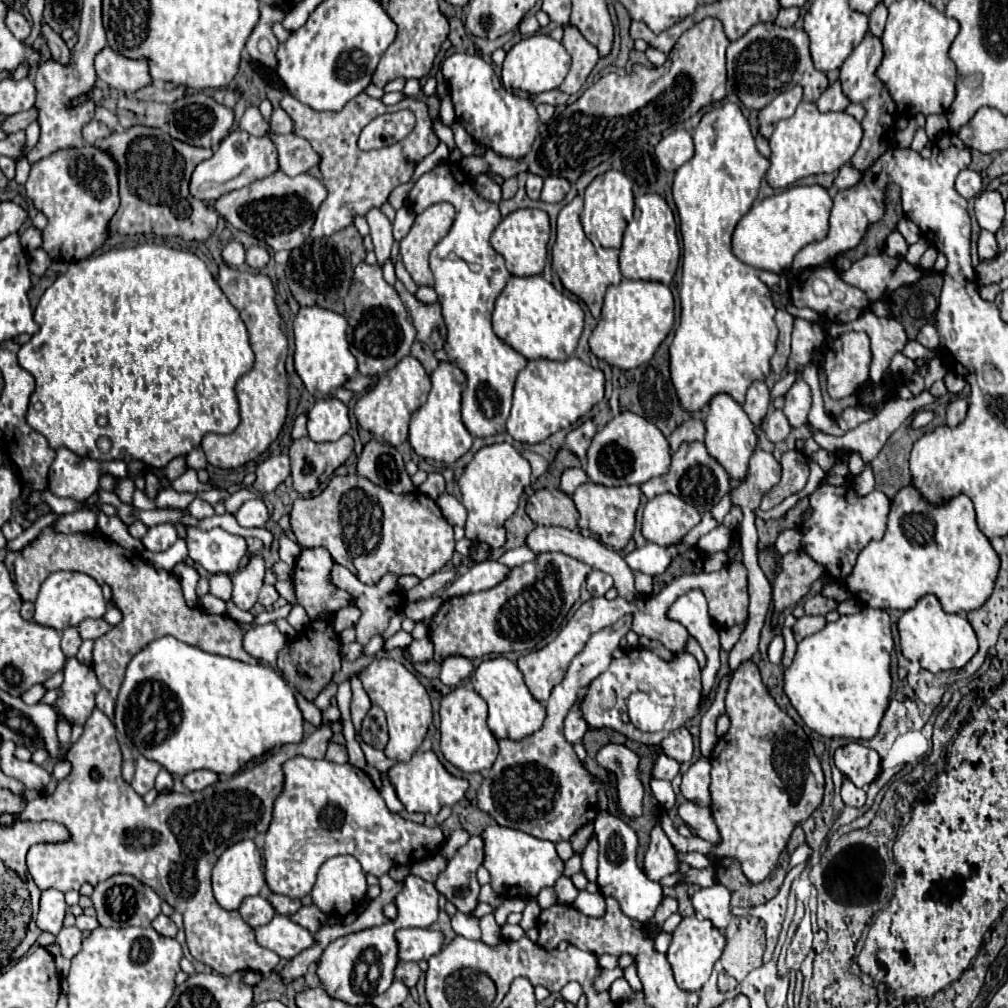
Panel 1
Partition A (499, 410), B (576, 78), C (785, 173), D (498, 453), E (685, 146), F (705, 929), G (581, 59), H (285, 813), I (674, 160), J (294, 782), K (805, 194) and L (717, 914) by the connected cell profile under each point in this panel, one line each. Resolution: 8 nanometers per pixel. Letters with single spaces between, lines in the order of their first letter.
A
B G
C
D
E I
F
H J
K
L

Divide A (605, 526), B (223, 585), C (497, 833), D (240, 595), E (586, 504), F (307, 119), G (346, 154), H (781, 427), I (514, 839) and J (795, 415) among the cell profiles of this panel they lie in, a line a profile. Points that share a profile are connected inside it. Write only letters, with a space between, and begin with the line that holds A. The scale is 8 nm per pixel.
A E
B
C I
D
F G
H
J

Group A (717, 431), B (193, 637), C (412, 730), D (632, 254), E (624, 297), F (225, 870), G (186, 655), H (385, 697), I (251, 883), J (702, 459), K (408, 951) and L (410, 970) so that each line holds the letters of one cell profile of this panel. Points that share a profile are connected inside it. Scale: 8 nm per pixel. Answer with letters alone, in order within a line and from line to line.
A
B
C H
D
E
F I
G
J
K
L

